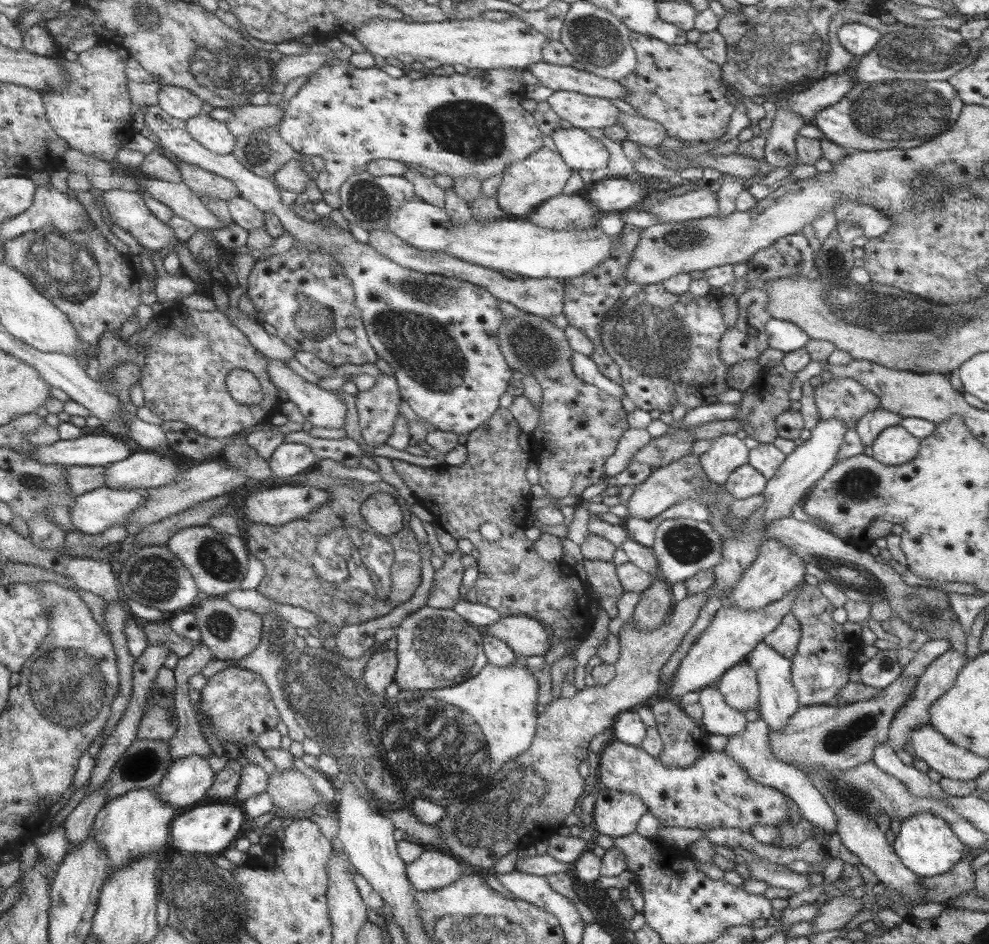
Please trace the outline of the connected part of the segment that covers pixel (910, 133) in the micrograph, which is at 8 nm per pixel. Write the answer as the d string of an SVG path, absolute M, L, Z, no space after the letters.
M933 80L923 81L880 81L856 83L832 106L816 112L816 126L829 141L843 146L847 150L872 152L880 150L912 149L932 140L935 136L952 130L952 126L961 114L965 101L954 90L952 83Z

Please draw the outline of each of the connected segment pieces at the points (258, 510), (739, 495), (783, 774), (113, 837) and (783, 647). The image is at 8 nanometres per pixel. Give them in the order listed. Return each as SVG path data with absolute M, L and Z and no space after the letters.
M282 485L263 488L245 500L247 526L252 523L280 526L304 518L322 506L331 496L322 489L306 485Z
M747 463L732 473L723 485L735 499L745 499L762 495L767 484L768 479L765 475Z
M763 719L750 722L748 730L736 737L729 738L724 750L731 757L734 757L739 765L744 766L749 771L750 778L758 782L758 785L762 784L762 786L781 791L782 794L790 797L798 805L803 818L822 829L835 832L836 815L826 803L826 799L820 795L805 772L802 772L796 765L782 760L778 755L773 755L775 752L768 742L768 734L770 734L770 730Z
M156 789L128 790L124 796L109 802L98 815L94 834L107 846L113 870L128 865L130 861L136 861L141 854L160 851L168 842L168 836L172 831L170 824L173 824L170 818L174 818L174 814L175 806L162 802L157 796Z
M792 612L785 615L781 624L764 640L770 649L774 649L778 655L790 660L794 658L794 654L797 654L800 642L801 623Z

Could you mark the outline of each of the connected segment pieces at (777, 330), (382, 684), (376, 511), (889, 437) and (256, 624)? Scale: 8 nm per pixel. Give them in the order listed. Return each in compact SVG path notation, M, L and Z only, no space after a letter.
M772 318L765 326L769 336L769 347L780 352L789 353L804 349L810 339L796 323L784 319Z
M375 649L365 667L364 680L369 693L385 697L386 687L396 682L398 661L397 650Z
M376 491L364 501L361 513L376 533L392 535L404 526L404 515L394 495Z
M902 425L886 428L873 442L872 457L886 466L902 466L911 462L921 450L921 441Z
M209 597L206 601L199 599L191 612L198 619L201 642L210 648L214 659L238 661L258 649L264 627L264 618L260 614L252 610L238 610L223 597Z

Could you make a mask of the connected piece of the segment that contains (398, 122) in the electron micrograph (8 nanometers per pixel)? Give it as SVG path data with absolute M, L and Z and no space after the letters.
M349 60L332 61L321 66L316 72L309 74L308 80L300 87L300 90L292 97L289 105L285 108L279 129L281 137L287 143L290 143L295 152L310 156L320 156L324 160L323 169L314 174L314 180L322 193L322 201L332 207L332 209L338 210L341 208L341 187L354 174L367 171L371 161L380 159L406 162L406 164L418 164L420 167L433 170L436 174L446 175L454 179L454 181L458 178L474 177L482 183L491 176L501 176L509 168L510 164L525 161L532 153L536 153L538 149L544 148L542 143L544 134L539 129L533 113L528 114L520 106L520 102L524 100L524 94L526 94L526 86L522 82L522 77L515 73L514 69L480 70L474 68L468 69L468 72L465 74L456 72L446 77L427 73L426 77L412 79L408 77L408 74L404 74L400 78L390 77L390 75L382 71L378 66L360 69L354 67Z

